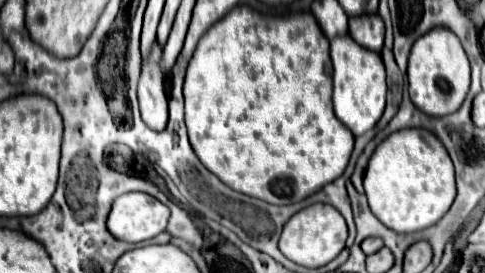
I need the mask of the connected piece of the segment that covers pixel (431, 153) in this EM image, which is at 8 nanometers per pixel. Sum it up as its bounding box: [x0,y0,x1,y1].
[365,129,455,233]

